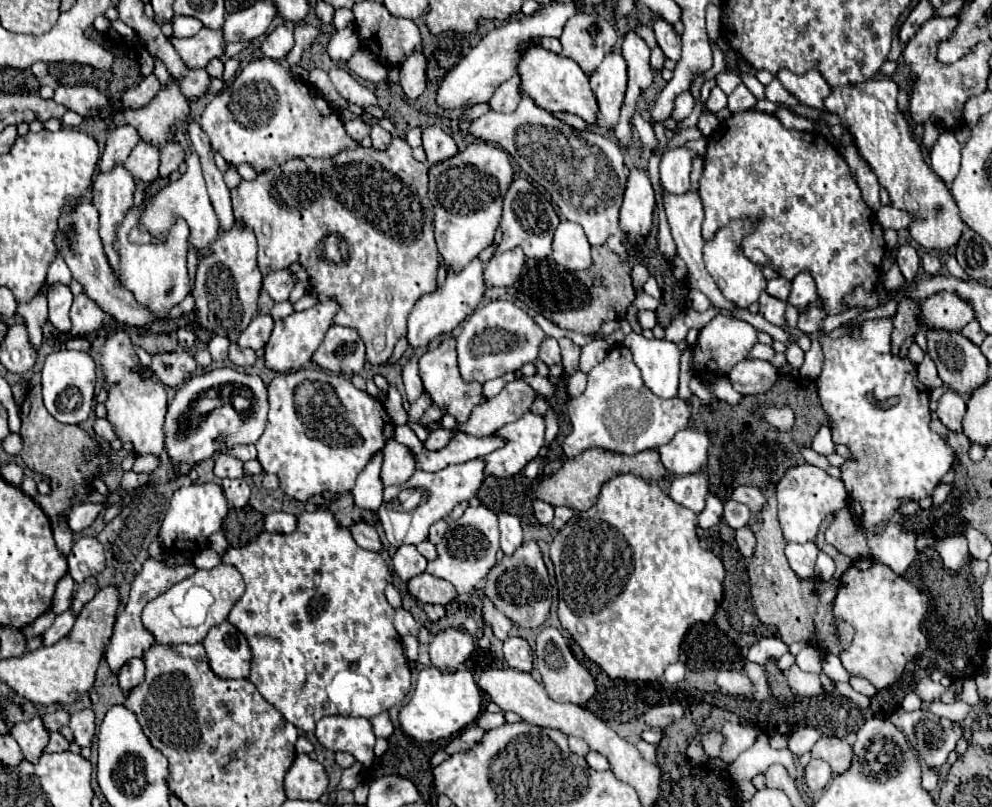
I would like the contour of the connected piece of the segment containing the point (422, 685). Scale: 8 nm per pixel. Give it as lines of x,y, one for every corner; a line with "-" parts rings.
435,667
419,671
415,693
411,701
399,711
399,721
403,731
419,743
431,743
439,739
447,739
467,723
471,723
481,711
481,689
475,685
471,671
459,669
455,673
441,673

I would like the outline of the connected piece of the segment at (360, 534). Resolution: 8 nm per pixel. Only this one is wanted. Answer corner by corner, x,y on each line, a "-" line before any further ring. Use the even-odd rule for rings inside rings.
357,521
355,525
349,527
349,531
351,531
357,545
361,545
361,547
365,547
369,551
381,551
383,549
383,545
379,541
379,535
377,535
377,531
375,531
375,527
371,523

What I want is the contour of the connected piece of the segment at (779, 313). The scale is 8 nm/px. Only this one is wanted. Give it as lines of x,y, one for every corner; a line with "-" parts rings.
761,293
759,297
759,313
773,325
781,327
785,323
785,307
787,303
781,301
781,299
775,299
767,293

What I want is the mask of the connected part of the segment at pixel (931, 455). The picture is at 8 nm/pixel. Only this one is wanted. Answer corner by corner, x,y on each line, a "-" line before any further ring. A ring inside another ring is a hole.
871,319
863,323
863,337
851,339
847,335
831,339
821,335
819,343
825,355
823,373
817,377
817,393
823,405
823,411
831,423
833,443
843,443
849,447
853,459
847,459
841,467
841,479
849,493
849,503
861,519
867,545
873,559
889,565
897,575
903,575
907,567
917,557
915,539
917,533
903,525
905,515
899,513
901,505
911,499
929,497
933,489
941,483
953,463
953,449
945,443
943,437
929,429
931,411
929,411
929,389
917,379
917,367
907,359
891,353
891,319
-
883,523
883,531
877,531
877,525

